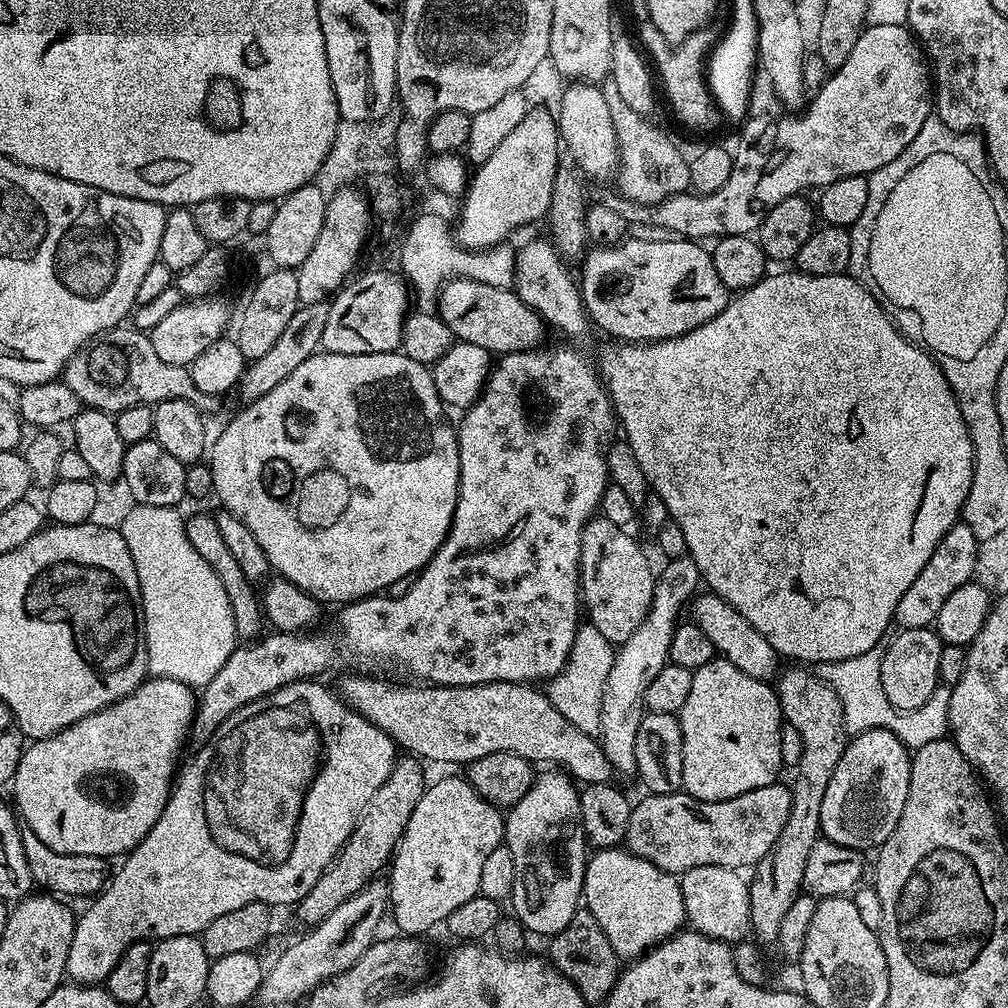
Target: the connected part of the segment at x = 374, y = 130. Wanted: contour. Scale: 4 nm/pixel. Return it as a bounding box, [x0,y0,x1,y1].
[313,115,396,196]

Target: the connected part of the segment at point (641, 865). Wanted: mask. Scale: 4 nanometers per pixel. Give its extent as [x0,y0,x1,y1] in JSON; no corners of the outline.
[582,846,686,962]

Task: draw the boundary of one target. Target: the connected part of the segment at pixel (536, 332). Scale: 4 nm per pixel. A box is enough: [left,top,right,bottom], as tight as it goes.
[438,279,546,354]

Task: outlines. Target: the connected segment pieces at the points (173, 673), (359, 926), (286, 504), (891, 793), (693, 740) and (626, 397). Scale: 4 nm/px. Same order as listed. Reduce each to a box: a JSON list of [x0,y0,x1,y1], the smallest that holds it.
[[118,503,238,690],[259,879,390,1004],[210,350,460,606],[820,728,910,850],[678,658,782,800],[598,270,972,666]]

